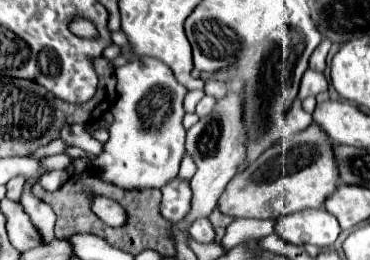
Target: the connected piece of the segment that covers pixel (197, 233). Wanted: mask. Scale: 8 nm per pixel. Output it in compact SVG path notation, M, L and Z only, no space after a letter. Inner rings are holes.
M209 219L195 221L195 225L191 225L191 235L197 243L213 243L215 241L215 229Z

